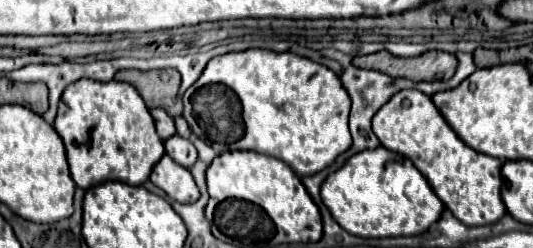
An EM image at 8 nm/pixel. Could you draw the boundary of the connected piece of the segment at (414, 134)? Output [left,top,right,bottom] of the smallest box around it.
[373,89,507,225]

